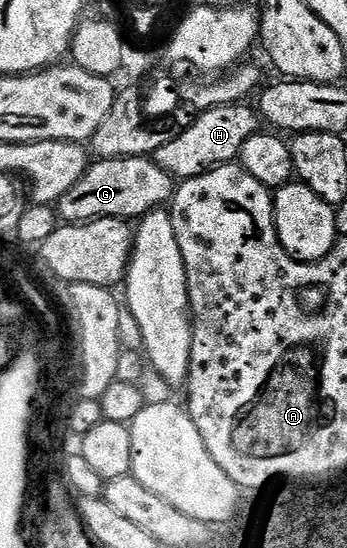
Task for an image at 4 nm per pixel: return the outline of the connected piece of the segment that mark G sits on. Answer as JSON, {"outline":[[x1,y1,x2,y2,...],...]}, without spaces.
{"outline":[[141,155,127,159,98,159,60,197,56,204,57,218,63,224,90,223,93,219,141,220,149,211,165,208,174,197,176,181,153,158]]}

